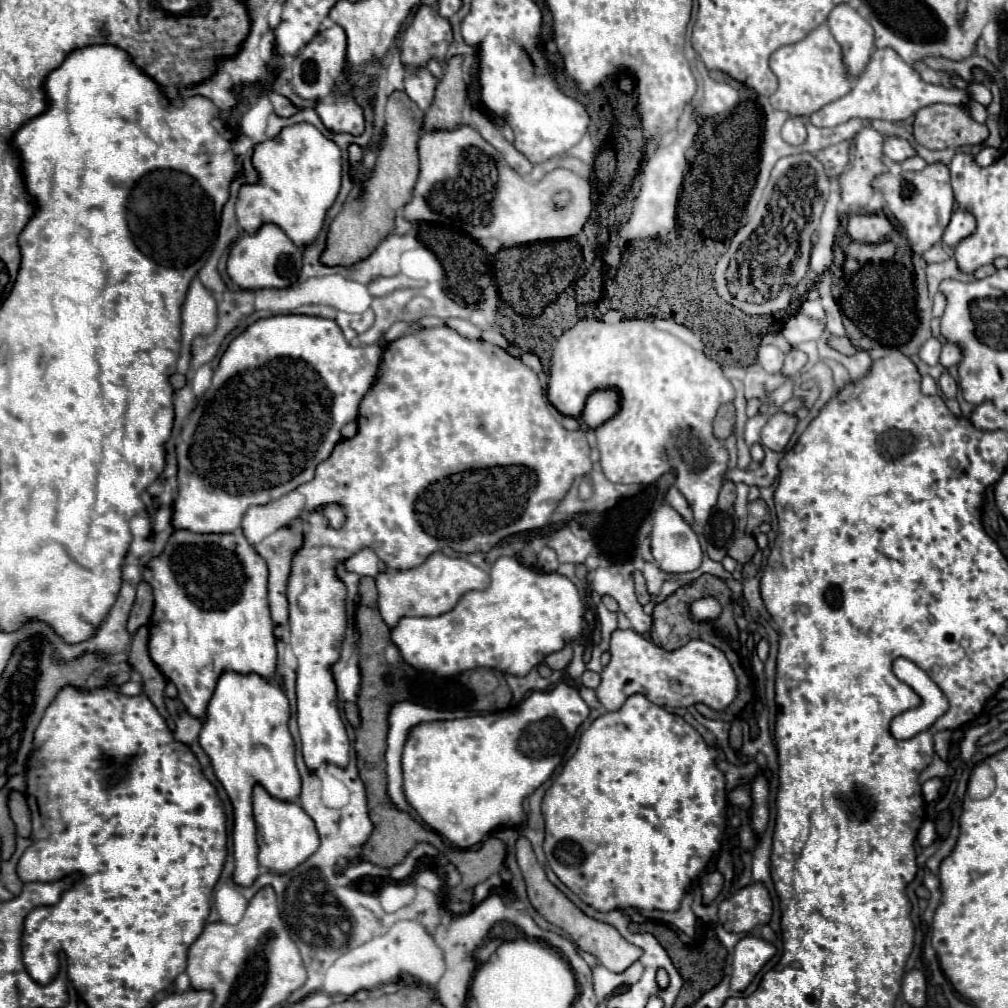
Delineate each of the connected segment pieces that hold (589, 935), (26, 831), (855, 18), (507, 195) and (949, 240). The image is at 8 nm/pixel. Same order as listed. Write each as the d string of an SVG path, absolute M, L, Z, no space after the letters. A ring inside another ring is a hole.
M519 837L517 839L517 863L521 867L521 873L525 877L525 883L527 883L527 893L529 893L529 901L531 905L553 925L561 927L563 931L567 931L571 935L571 939L579 945L579 949L583 951L589 951L591 955L595 955L609 971L615 971L615 973L621 973L625 971L633 961L637 961L643 953L643 949L639 949L637 945L631 945L613 925L607 925L603 921L597 921L589 915L585 915L579 907L575 907L567 895L563 895L553 883L549 883L543 867L537 863L535 859L535 853L533 853L533 847L531 847L531 841L527 837Z
M11 793L11 801L9 801L9 809L11 809L11 817L17 825L17 835L19 837L31 837L31 813L29 813L29 805L23 793Z
M849 3L837 5L829 13L827 25L837 43L843 47L843 61L849 77L857 77L865 69L875 45L871 25L867 25L867 21L863 21Z
M457 125L453 131L445 131L445 129L423 131L419 139L419 161L421 161L419 179L413 189L413 199L411 203L405 205L403 215L411 223L433 221L433 223L451 225L455 229L463 229L465 233L475 237L475 240L479 240L492 256L503 248L515 247L523 243L575 237L587 223L593 209L591 185L587 179L581 179L567 169L555 169L547 173L541 181L531 183L519 173L515 173L503 161L501 153L491 143L483 141L483 137L475 129L471 129L471 125ZM561 191L569 193L569 203L565 207L555 207L553 195Z
M957 209L953 213L951 223L947 225L941 241L949 247L955 247L955 245L959 245L959 241L963 237L967 237L967 233L975 233L975 217L971 217L971 213L967 213L967 209Z

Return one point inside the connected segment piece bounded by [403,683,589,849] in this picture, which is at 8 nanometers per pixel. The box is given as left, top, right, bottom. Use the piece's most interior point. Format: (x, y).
(466, 778)

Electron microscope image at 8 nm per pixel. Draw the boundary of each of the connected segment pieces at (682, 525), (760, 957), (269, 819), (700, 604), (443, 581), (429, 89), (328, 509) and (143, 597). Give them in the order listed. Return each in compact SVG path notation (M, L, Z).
M661 505L655 513L649 539L653 559L661 571L687 573L701 565L703 551L697 535L671 505Z
M747 935L743 937L737 947L735 947L735 957L733 957L733 973L731 973L731 989L733 991L743 991L751 979L757 975L757 971L775 955L773 943Z
M255 787L253 791L253 811L257 823L257 843L259 843L259 865L271 873L289 873L297 865L301 865L315 849L319 847L319 833L315 833L315 823L307 813L303 813L299 803L277 801L269 797L263 787Z
M703 597L691 603L691 619L693 621L715 621L721 615L721 605L715 597Z
M439 551L427 557L427 561L415 569L381 571L375 581L379 589L381 617L389 627L395 627L403 615L435 617L435 615L447 613L463 593L471 589L485 589L489 585L489 575L477 565L461 557L447 557L445 553Z
M423 67L405 79L405 93L409 95L411 101L417 103L419 109L427 109L433 101L435 85L437 85L437 79L429 73L429 69Z
M323 505L321 513L327 517L327 521L333 529L339 529L343 525L343 521L347 521L347 515L343 513L343 505Z
M145 581L139 583L137 587L137 599L135 605L131 609L131 617L129 617L129 633L135 633L139 627L149 623L149 613L151 613L151 605L153 605L153 593L151 593L151 585L147 585Z

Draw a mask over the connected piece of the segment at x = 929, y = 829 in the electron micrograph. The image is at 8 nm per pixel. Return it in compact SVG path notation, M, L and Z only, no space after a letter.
M926 820L923 822L917 836L918 843L922 847L927 847L933 844L938 839L934 824Z

